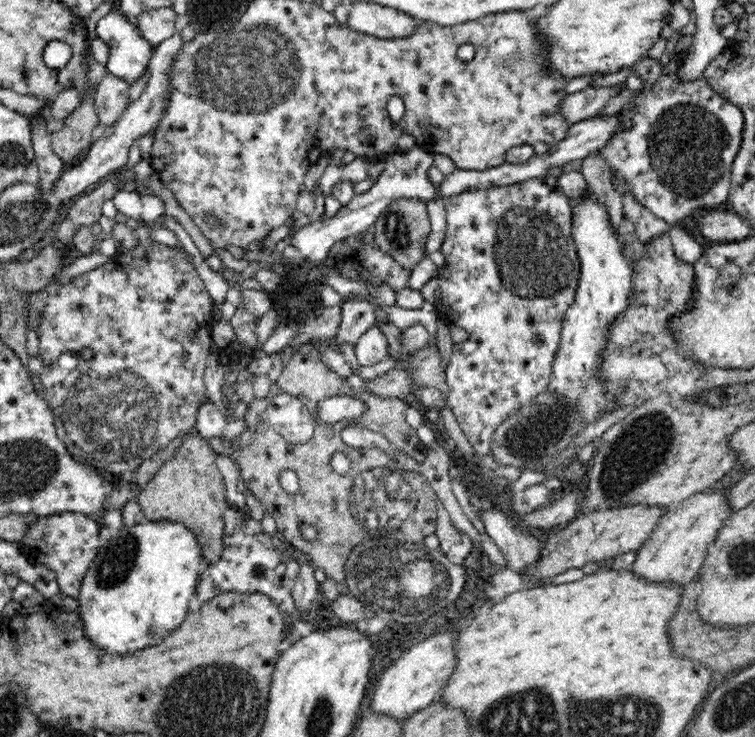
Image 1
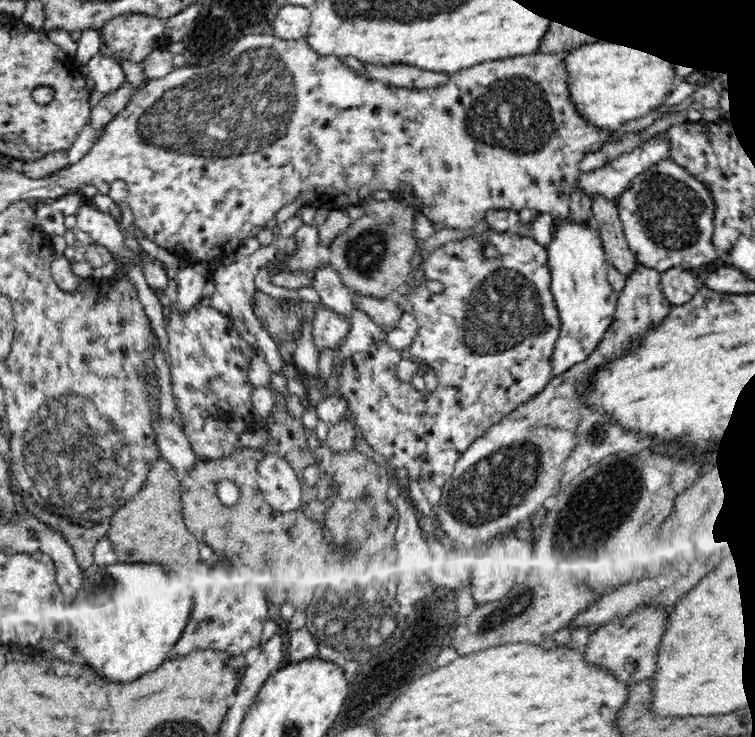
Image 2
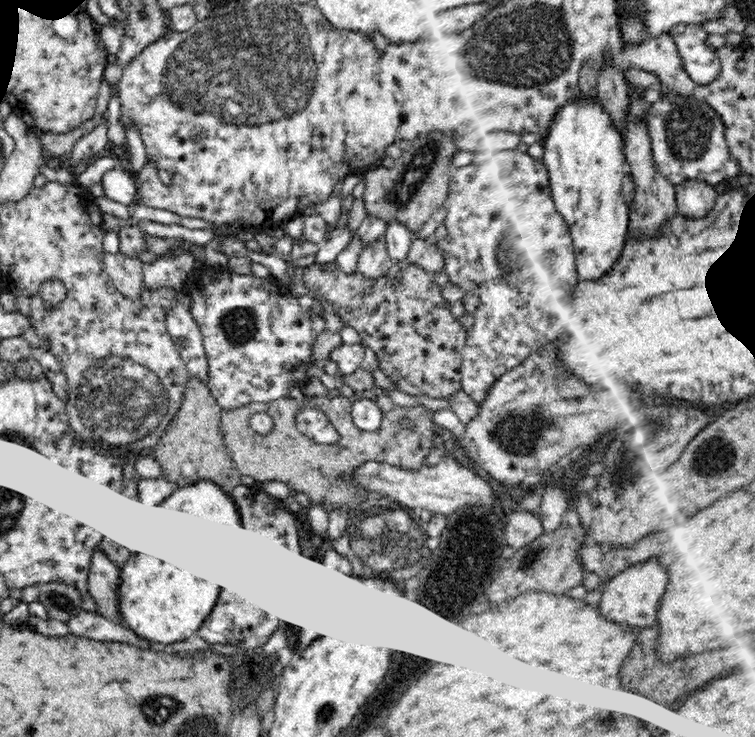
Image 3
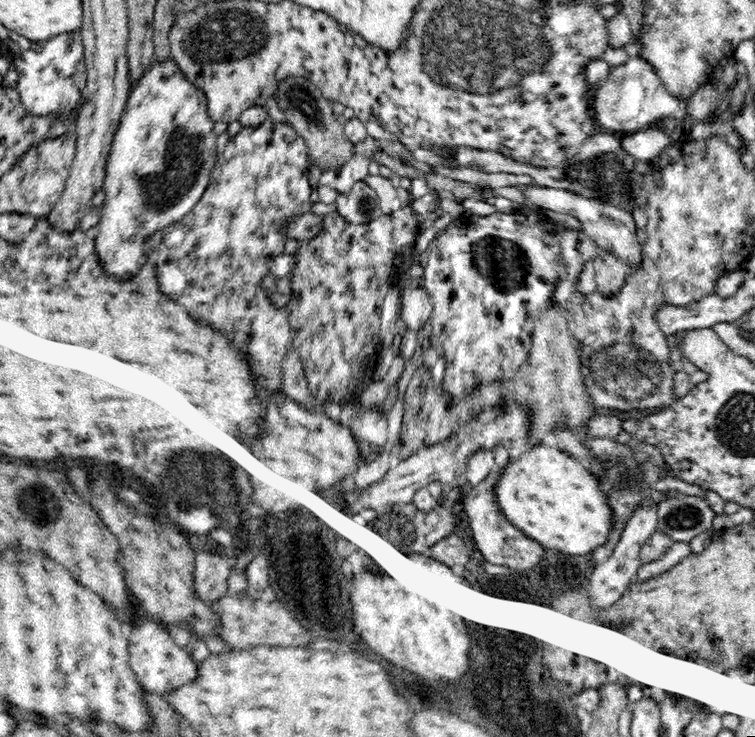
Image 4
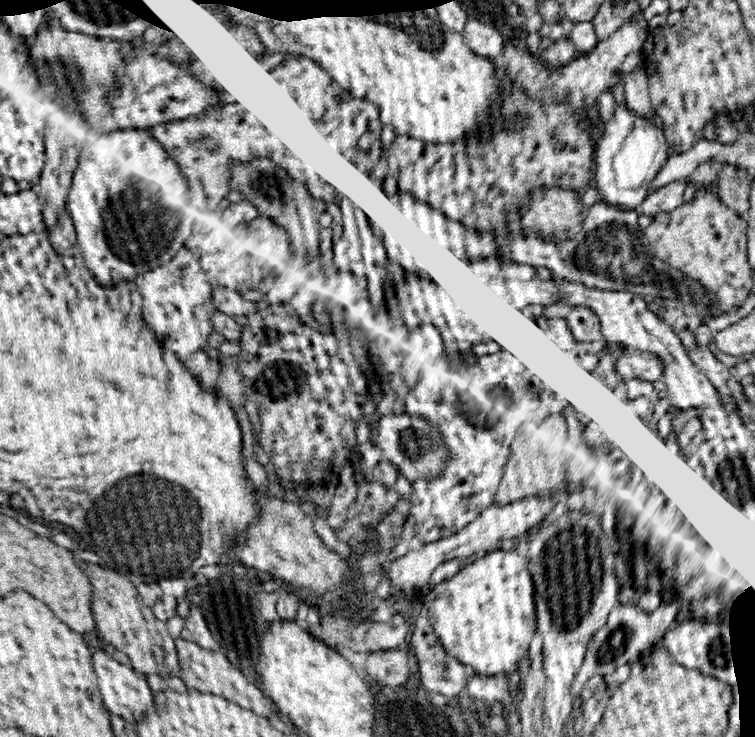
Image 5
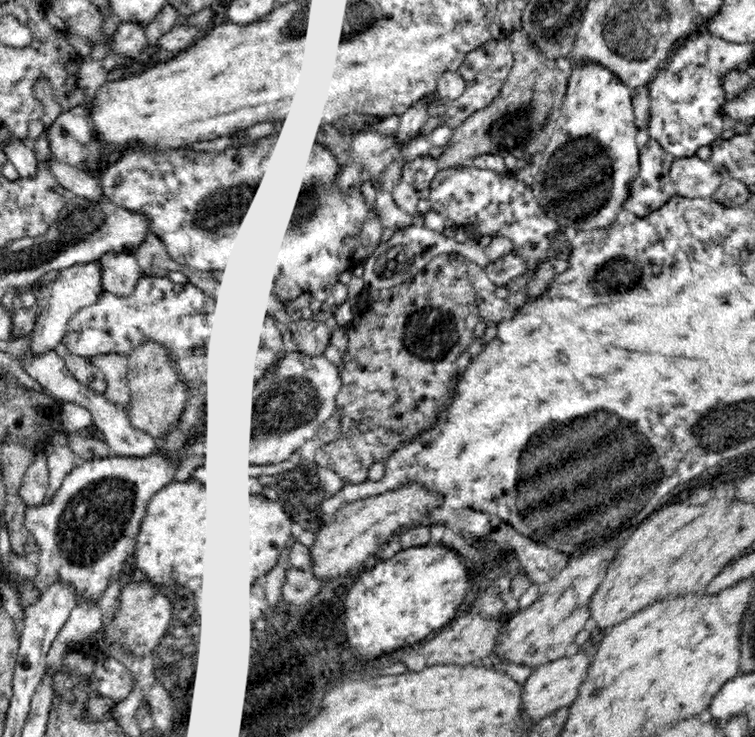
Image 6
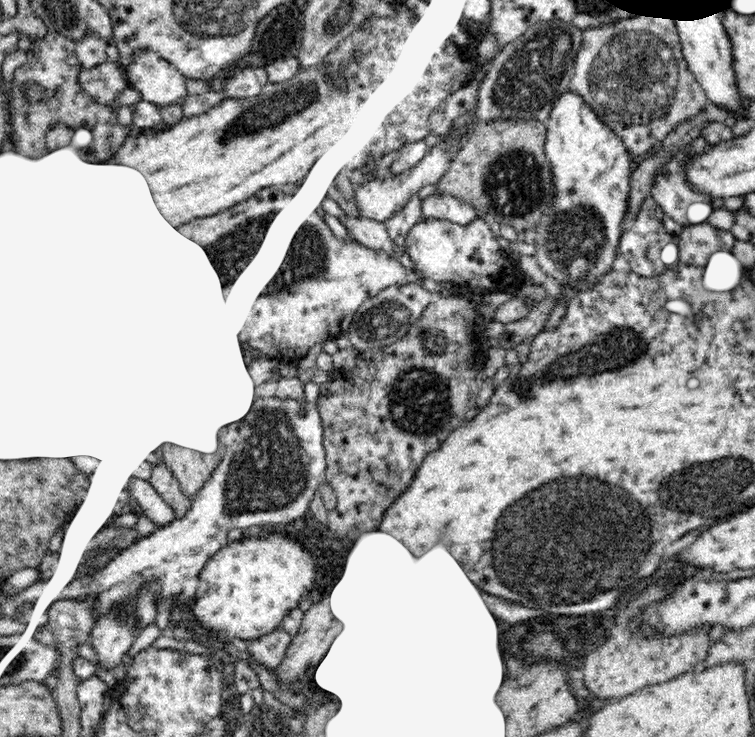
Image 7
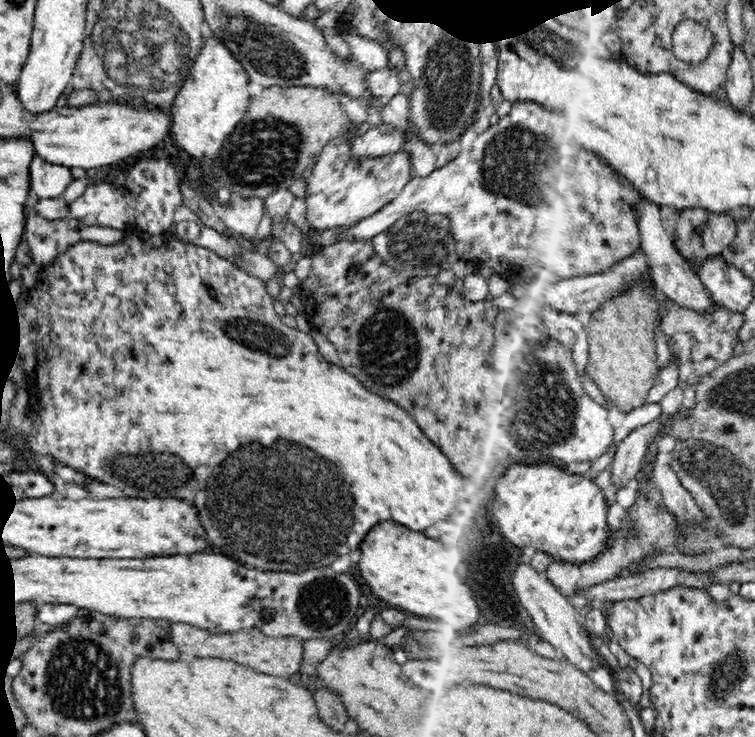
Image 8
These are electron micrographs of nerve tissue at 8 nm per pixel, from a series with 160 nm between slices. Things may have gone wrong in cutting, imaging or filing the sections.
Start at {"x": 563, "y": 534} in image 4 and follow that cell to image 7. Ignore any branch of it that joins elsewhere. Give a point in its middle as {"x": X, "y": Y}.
{"x": 246, "y": 589}

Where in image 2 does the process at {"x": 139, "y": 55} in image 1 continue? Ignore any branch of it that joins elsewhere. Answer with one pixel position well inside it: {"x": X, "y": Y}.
{"x": 109, "y": 75}

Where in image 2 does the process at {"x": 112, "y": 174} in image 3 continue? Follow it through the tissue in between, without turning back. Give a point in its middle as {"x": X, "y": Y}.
{"x": 103, "y": 229}

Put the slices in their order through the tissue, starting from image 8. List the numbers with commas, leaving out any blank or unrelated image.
8, 7, 6, 5, 4, 3, 2, 1

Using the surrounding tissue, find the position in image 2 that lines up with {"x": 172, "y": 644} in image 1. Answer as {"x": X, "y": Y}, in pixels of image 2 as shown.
{"x": 145, "y": 690}

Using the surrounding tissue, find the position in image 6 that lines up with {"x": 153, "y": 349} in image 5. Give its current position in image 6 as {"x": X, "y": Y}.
{"x": 566, "y": 301}

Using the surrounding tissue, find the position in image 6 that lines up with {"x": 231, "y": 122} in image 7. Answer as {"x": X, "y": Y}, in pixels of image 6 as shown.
{"x": 227, "y": 54}

